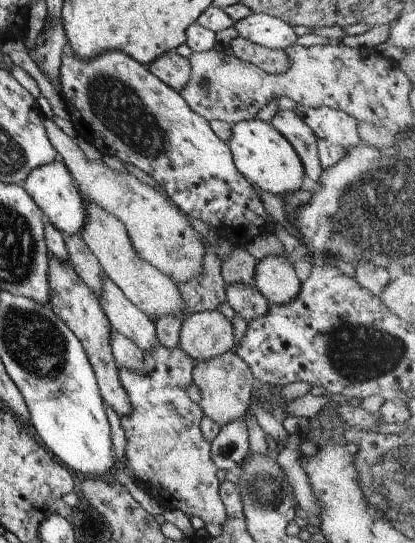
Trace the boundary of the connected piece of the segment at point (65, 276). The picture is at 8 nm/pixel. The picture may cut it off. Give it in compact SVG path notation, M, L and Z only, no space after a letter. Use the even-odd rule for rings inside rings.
M48 254L47 276L49 282L49 308L53 310L68 327L68 330L80 341L86 358L94 373L98 392L118 416L129 415L131 406L128 395L124 392L117 375L110 343L109 334L112 330L106 315L102 312L97 296L82 282L76 271L66 261L58 260Z

